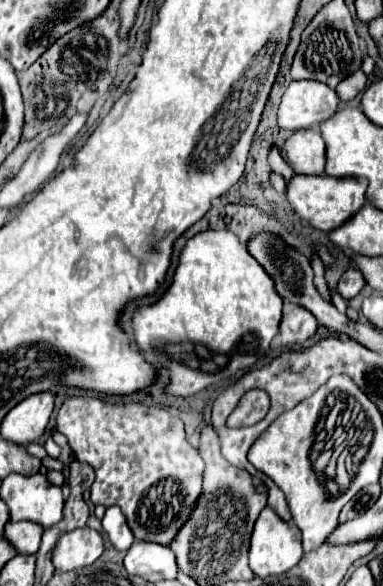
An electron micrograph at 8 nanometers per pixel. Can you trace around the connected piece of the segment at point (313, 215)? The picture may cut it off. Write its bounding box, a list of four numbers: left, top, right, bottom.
[287,175,367,231]

